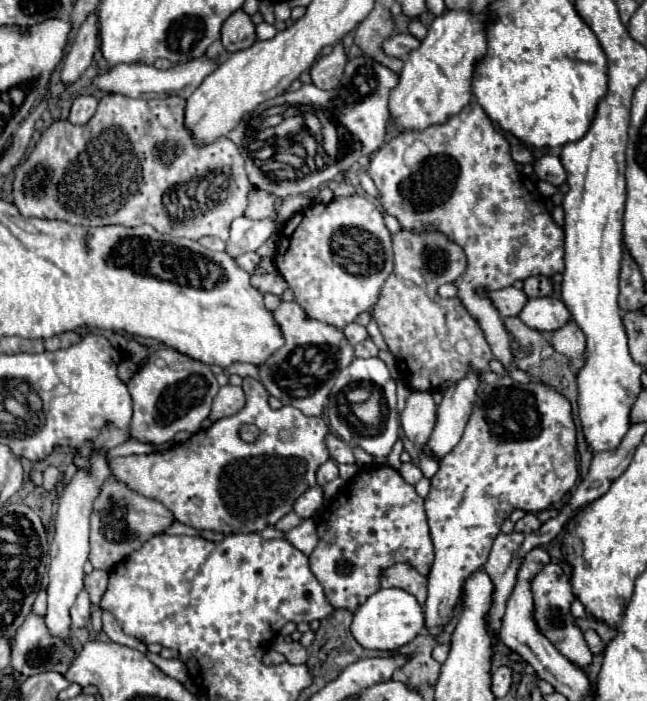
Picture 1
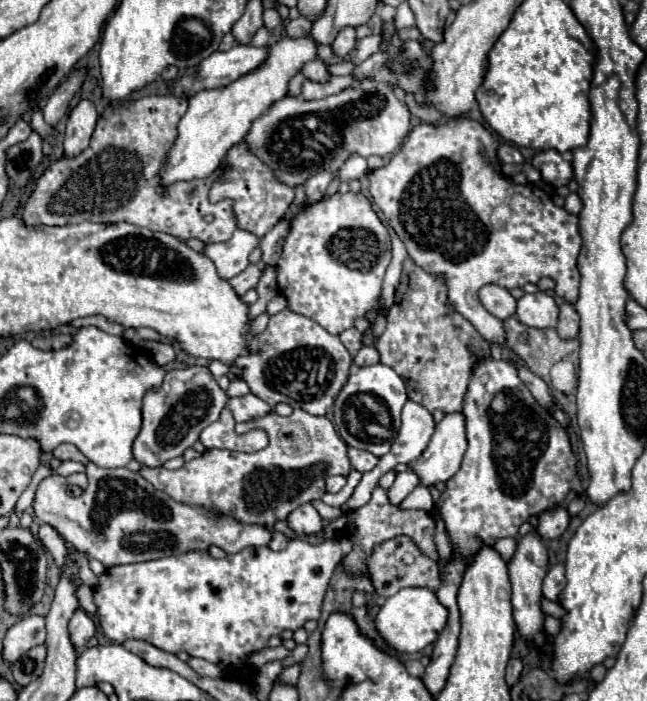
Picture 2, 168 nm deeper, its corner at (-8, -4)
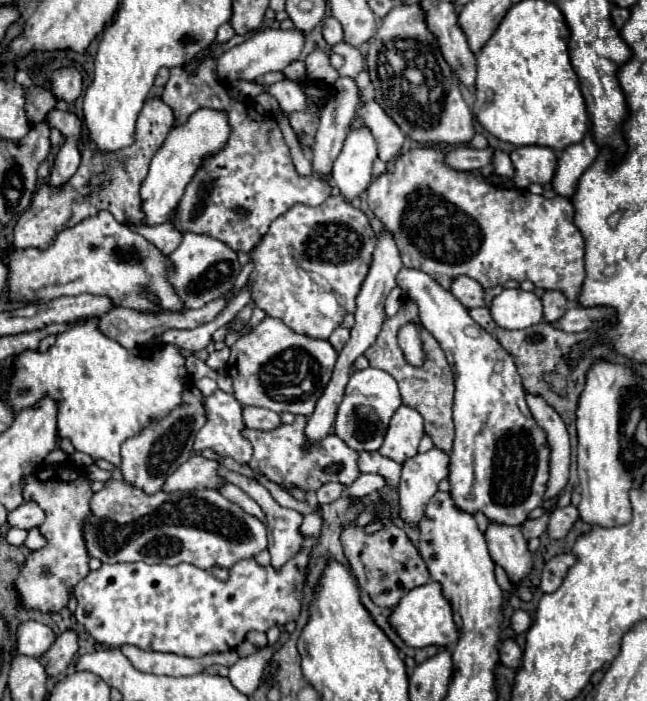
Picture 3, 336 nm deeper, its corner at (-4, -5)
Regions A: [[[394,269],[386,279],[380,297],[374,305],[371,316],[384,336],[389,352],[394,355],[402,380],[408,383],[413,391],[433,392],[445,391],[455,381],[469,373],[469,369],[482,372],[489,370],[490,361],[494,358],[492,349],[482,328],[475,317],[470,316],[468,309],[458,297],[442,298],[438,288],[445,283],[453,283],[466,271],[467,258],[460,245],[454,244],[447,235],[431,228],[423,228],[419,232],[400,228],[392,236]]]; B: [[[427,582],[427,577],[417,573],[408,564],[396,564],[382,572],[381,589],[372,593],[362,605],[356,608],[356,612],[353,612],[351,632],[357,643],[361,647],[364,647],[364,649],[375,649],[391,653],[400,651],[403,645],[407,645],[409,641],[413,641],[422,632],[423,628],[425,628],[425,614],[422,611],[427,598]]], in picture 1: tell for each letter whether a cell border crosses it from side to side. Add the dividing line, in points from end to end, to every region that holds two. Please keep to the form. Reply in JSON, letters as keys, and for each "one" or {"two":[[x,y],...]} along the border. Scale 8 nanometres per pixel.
{"A":"one","B":{"two":[[381,588],[402,588],[409,592],[422,606]]}}

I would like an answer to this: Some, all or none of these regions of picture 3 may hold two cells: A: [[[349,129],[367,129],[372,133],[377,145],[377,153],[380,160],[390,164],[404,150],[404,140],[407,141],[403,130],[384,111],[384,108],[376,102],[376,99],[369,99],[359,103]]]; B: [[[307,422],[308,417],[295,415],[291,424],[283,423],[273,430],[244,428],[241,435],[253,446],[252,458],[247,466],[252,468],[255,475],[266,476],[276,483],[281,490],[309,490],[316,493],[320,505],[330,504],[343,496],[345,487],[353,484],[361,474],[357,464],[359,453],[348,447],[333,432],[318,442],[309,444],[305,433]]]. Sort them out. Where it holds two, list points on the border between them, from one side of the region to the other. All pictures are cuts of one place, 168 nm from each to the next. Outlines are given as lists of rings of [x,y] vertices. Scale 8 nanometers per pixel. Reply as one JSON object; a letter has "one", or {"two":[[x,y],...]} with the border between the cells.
{"A":"one","B":{"two":[[344,487],[339,481],[328,481],[315,492]]}}

